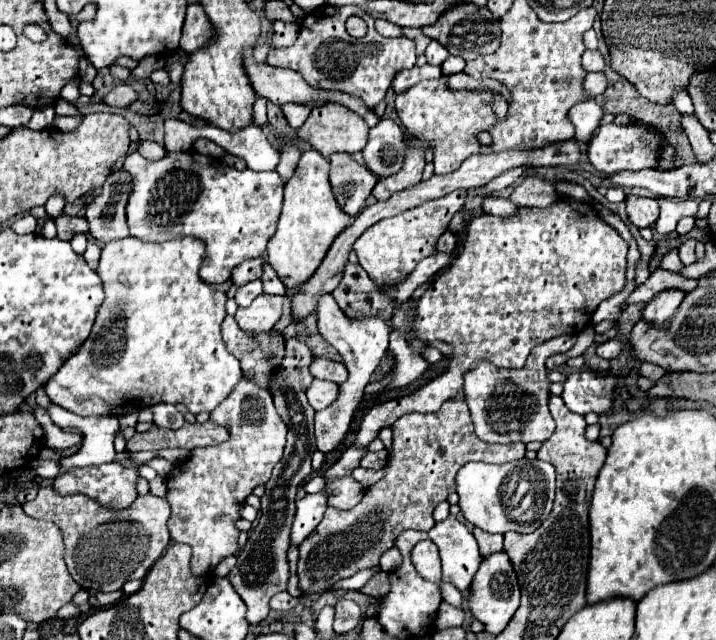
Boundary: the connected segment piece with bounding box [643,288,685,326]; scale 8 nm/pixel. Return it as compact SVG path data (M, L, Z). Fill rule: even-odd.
M677 288L663 290L651 302L647 302L647 306L643 310L643 318L649 320L649 322L653 322L653 324L659 324L661 326L679 308L683 296L685 296L685 292L683 290L677 290Z

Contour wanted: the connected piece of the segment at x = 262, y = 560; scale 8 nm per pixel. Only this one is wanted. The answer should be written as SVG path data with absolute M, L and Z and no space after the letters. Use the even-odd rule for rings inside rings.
M287 340L287 354L281 362L281 368L273 374L273 400L279 416L285 420L289 428L287 448L283 460L273 468L273 476L267 482L265 496L261 498L261 518L253 524L249 532L249 540L237 556L237 566L231 570L229 580L237 594L247 604L247 620L249 624L259 624L269 614L269 600L277 594L287 590L289 580L289 564L287 564L287 550L289 550L289 528L295 516L295 494L303 480L311 474L311 456L317 450L313 440L313 418L315 410L307 402L307 388L313 382L309 366L313 362L313 354L309 346L301 340Z

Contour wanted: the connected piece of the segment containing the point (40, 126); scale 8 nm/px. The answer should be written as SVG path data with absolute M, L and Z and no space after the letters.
M49 106L45 110L35 110L33 118L25 124L25 128L29 128L29 130L45 130L45 128L49 128L53 124L53 118L55 118L53 106Z

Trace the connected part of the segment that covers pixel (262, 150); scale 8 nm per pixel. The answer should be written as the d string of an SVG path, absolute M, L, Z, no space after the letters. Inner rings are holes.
M211 124L195 128L195 138L207 138L221 146L225 152L243 158L251 170L275 170L279 164L279 152L269 144L263 130L251 124L237 134L225 132Z

